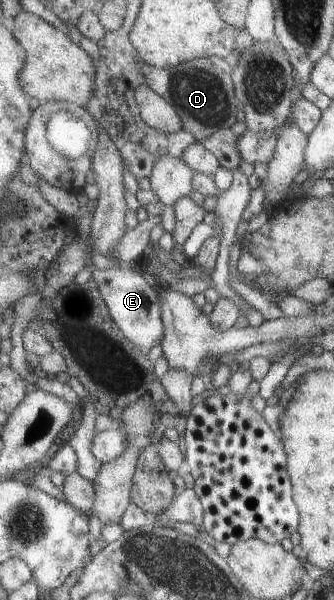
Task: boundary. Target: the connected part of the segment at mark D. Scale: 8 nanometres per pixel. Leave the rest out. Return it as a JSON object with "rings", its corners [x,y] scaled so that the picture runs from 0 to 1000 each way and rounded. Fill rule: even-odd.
{"rings":[[[632,95],[563,103],[524,113],[476,113],[440,107],[428,115],[443,127],[446,143],[464,148],[485,162],[494,162],[536,185],[542,197],[554,202],[554,217],[578,222],[593,237],[611,238],[644,222],[680,215],[695,217],[704,212],[704,205],[716,205],[725,170],[713,165],[701,138],[704,108],[698,100]]]}

